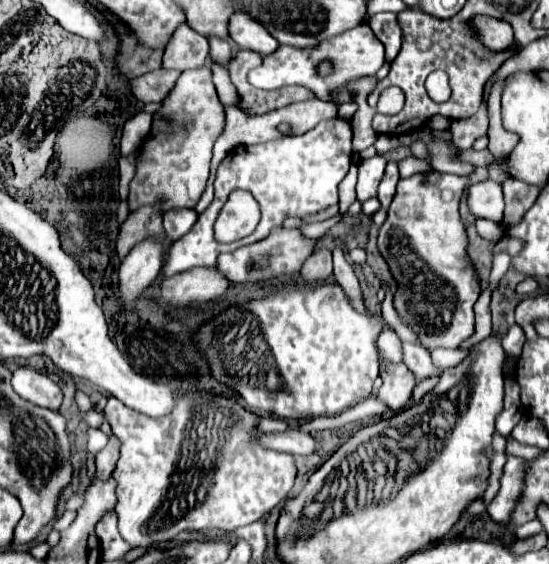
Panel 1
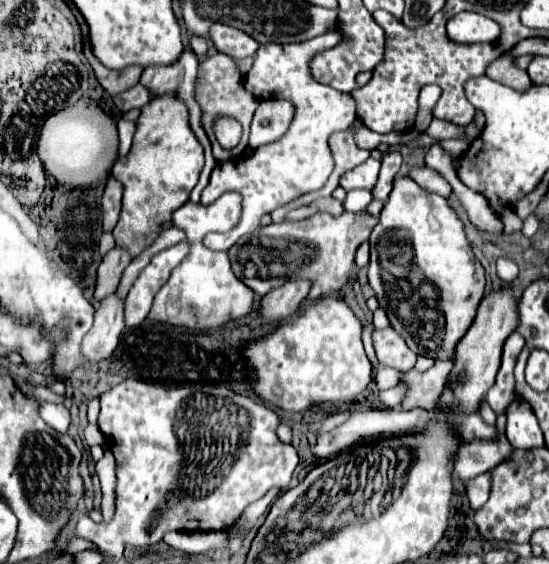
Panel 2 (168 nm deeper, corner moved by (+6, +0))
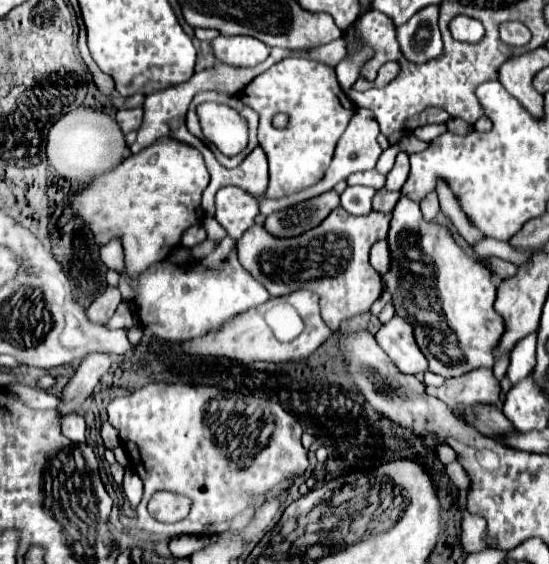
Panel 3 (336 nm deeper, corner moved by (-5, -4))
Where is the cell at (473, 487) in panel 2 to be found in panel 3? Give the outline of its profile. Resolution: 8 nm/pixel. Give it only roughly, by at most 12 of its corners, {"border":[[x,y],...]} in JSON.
{"border":[[459,462],[447,464],[449,478],[459,490],[469,490],[465,468]]}

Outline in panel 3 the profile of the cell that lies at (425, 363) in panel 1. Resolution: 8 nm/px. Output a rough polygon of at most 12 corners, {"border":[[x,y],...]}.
{"border":[[393,316],[375,340],[403,374],[427,370],[413,328]]}

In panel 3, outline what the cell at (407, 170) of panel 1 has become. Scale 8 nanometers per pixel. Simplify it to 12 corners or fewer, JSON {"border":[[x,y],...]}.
{"border":[[429,192],[421,200],[421,210],[427,220],[439,214],[437,192]]}

